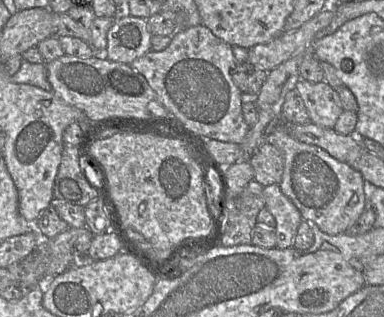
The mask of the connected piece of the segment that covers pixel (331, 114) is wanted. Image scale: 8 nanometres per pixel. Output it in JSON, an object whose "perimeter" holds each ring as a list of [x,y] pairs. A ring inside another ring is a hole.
{"perimeter":[[[299,79],[295,89],[304,102],[311,122],[322,128],[333,129],[344,111],[336,90],[324,81],[311,83],[305,79]]]}

